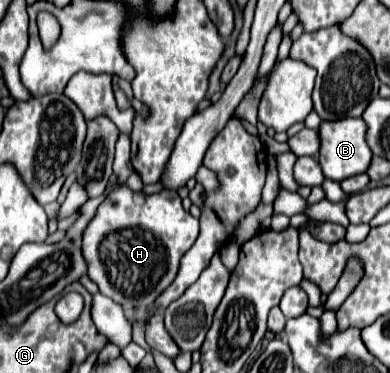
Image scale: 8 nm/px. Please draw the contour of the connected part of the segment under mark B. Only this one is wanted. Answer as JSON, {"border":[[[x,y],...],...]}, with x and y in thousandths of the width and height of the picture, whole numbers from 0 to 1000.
{"border":[[[877,316],[872,327],[831,327],[821,338],[821,413],[815,413],[815,434],[831,456],[831,466],[846,483],[877,488],[877,477],[897,477],[913,466],[928,466],[949,450],[954,434],[954,402],[938,381],[938,354],[944,338],[928,316]]]}

